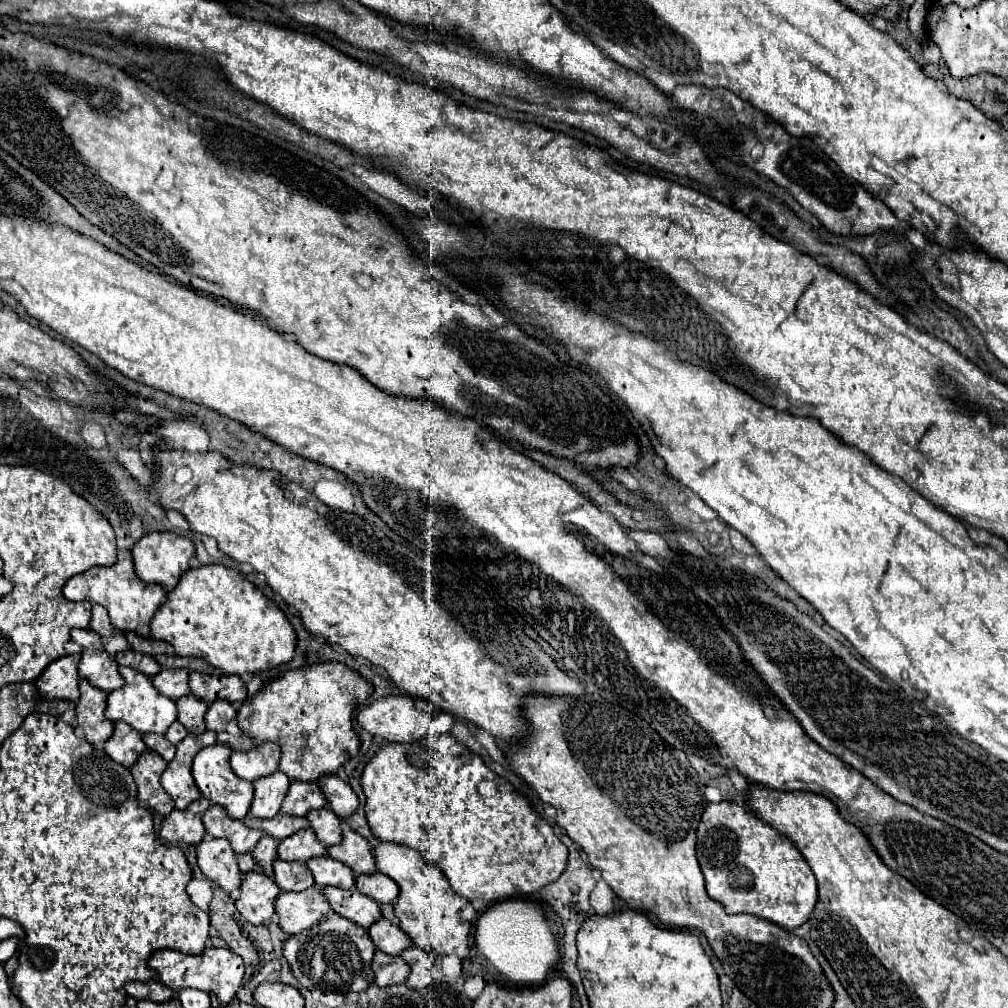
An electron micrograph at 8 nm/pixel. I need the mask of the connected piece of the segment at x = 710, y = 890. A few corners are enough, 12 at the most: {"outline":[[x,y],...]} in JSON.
{"outline":[[735,802],[697,828],[707,894],[795,930],[817,882],[787,836]]}

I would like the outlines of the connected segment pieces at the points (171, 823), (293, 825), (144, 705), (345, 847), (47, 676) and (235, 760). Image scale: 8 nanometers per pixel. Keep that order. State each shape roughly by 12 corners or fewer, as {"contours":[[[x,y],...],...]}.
{"contours":[[[199,798],[161,822],[167,842],[199,844],[203,814],[211,802]],[[277,814],[271,820],[247,816],[245,826],[277,840],[309,826],[307,818]],[[119,666],[125,684],[105,716],[141,734],[165,734],[177,706],[143,672]],[[353,830],[329,846],[329,856],[351,866],[355,874],[373,874],[371,844]],[[63,656],[35,680],[43,698],[77,702],[81,656]],[[261,742],[233,752],[231,768],[243,780],[273,774],[281,748]]]}

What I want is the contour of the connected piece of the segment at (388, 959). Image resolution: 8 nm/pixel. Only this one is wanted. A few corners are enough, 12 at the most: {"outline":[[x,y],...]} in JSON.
{"outline":[[375,952],[371,970],[377,986],[403,984],[409,966],[401,956]]}

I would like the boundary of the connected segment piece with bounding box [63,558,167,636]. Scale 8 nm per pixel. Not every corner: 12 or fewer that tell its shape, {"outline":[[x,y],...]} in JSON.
{"outline":[[131,558],[73,576],[63,594],[105,606],[115,628],[151,636],[165,588]]}

